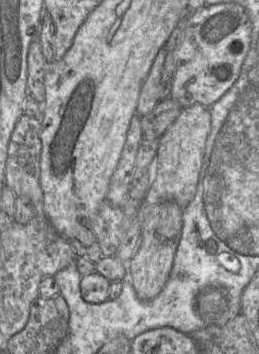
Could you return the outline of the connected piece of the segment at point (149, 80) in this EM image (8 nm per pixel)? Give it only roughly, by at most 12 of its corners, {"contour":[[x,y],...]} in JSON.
{"contour":[[161,48],[140,90],[139,116],[161,101],[161,76],[166,51]]}

